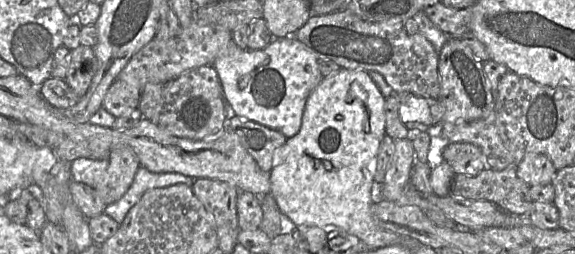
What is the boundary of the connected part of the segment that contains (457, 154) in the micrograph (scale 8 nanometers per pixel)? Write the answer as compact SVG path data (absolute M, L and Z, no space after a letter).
M450 142L444 147L442 155L455 174L476 176L485 169L481 150L471 143Z

